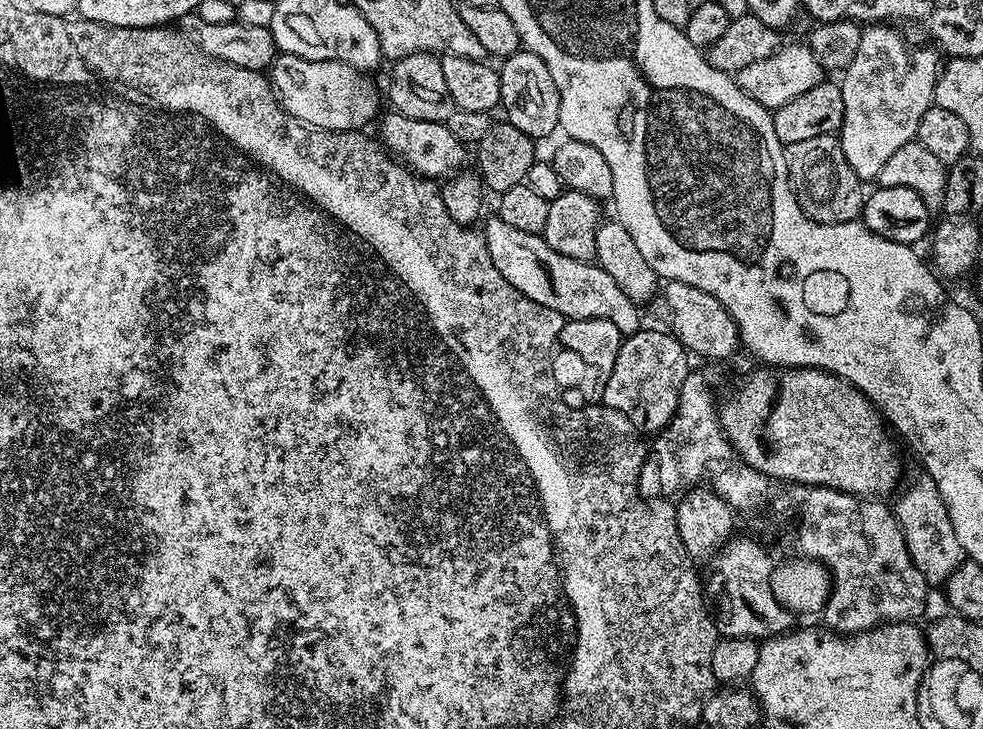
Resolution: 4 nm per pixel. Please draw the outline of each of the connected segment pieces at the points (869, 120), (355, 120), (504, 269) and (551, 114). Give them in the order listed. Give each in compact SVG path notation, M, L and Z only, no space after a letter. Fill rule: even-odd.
M884 22L865 27L857 53L854 54L848 68L842 72L844 80L839 81L844 117L838 139L842 146L842 154L846 154L846 162L850 162L850 170L858 174L861 182L875 181L882 166L886 166L886 161L898 150L902 150L902 146L916 140L918 122L922 122L922 114L926 114L926 110L933 107L934 90L940 77L941 53L932 46L911 48L892 28L895 27Z
M287 54L277 55L270 69L270 83L280 107L293 120L310 128L321 128L323 132L364 130L372 119L372 123L377 119L382 92L368 79L357 68L337 60L303 60Z
M496 214L482 224L482 231L486 248L490 250L490 260L498 274L502 274L514 290L526 294L526 298L550 306L550 310L558 310L565 321L608 319L624 338L642 328L637 301L631 300L599 264L558 254L558 250L550 250L543 235L516 230Z
M521 50L503 57L501 64L504 65L499 65L498 71L503 119L518 126L518 130L534 142L540 142L543 136L557 131L560 128L560 95L558 86L554 86L554 78L550 78L550 70L546 70L546 62L542 62L538 54Z

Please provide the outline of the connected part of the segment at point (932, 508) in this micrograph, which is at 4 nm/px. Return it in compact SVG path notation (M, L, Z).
M920 474L920 477L902 492L895 497L897 500L894 511L898 526L902 530L902 538L906 542L906 550L914 566L918 566L918 574L922 574L928 585L944 586L966 559L962 542L958 542L958 534L954 534L954 522L950 522L946 502L942 502L934 482L927 474Z

